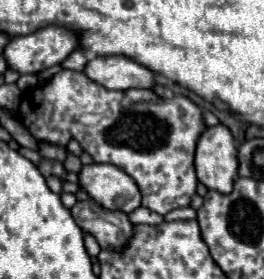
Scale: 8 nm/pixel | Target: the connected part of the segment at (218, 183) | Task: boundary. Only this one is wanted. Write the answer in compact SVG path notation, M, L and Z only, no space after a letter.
M224 125L208 127L196 143L196 175L208 189L230 193L238 171L234 137Z

